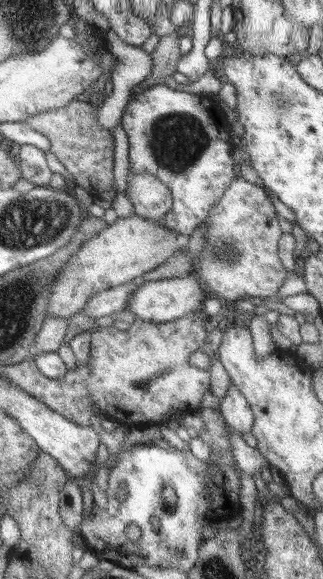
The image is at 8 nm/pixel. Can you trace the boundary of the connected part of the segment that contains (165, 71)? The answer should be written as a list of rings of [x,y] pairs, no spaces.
[[[167,34],[167,36],[159,38],[159,44],[149,54],[151,60],[153,60],[151,74],[139,86],[135,86],[131,90],[131,96],[139,96],[141,92],[145,92],[145,90],[149,90],[157,84],[163,84],[165,78],[169,78],[171,74],[177,72],[175,64],[177,64],[177,60],[181,60],[179,40],[181,40],[181,34]]]

